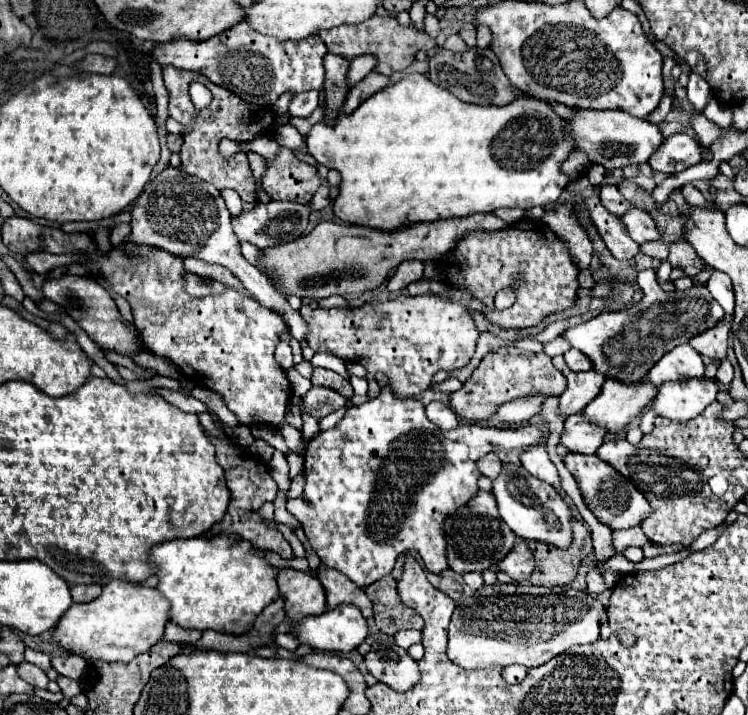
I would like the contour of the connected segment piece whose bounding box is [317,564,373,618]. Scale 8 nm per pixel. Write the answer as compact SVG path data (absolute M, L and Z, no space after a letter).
M321 564L317 572L319 572L319 580L327 592L329 608L335 608L341 604L355 604L365 618L373 616L373 604L367 598L363 588L359 588L347 576L343 576L341 572L337 572L325 564Z

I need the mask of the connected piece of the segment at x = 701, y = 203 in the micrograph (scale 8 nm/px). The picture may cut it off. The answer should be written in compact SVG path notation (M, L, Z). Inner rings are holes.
M690 183L685 184L682 188L682 195L690 206L710 208L703 194L694 188Z

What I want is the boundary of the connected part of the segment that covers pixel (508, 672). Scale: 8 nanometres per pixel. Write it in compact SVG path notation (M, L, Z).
M511 664L511 666L507 666L507 668L503 670L503 678L505 678L509 684L521 682L521 680L525 678L525 674L527 674L527 668L521 666L521 664Z

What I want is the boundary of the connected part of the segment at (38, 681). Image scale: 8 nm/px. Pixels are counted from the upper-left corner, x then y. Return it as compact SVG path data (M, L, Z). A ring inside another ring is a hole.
M21 662L21 664L17 664L17 672L19 672L21 678L27 680L33 688L43 688L43 690L47 690L49 678L47 678L47 674L45 674L41 668L37 668L37 666L29 664L29 662Z

